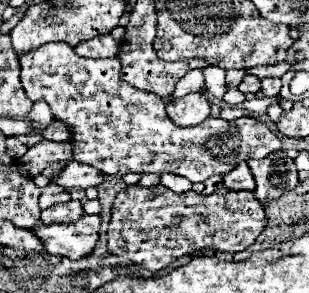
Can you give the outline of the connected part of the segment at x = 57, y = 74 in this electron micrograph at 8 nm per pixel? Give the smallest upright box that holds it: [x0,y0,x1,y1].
[20,42,282,182]

